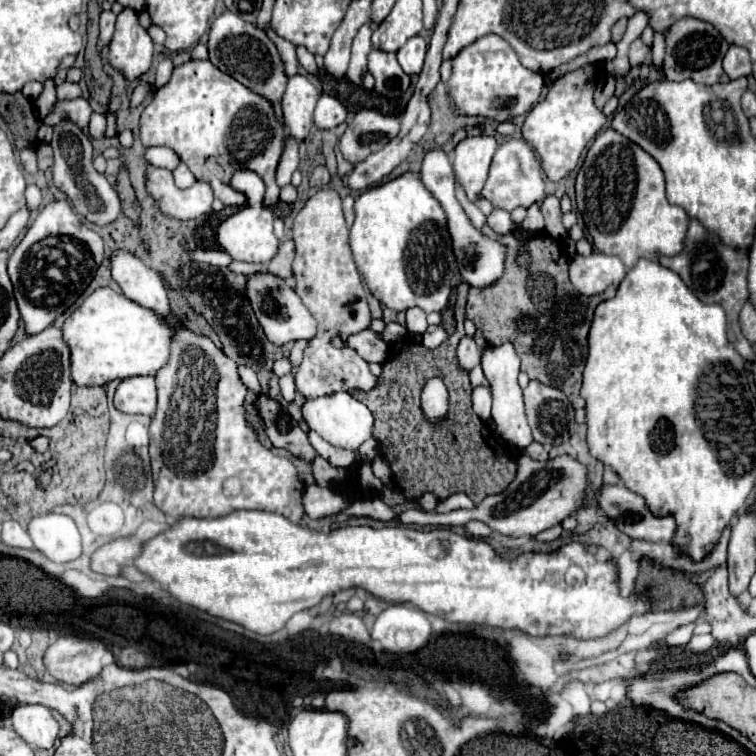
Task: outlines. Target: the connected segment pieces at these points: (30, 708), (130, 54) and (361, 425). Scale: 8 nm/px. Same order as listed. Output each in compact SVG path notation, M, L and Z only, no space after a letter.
M16 705L12 709L16 733L34 749L52 749L60 725L44 705Z
M126 7L116 21L116 33L110 43L110 65L118 69L126 81L142 77L152 65L152 39L140 27L134 9Z
M334 393L334 395L324 395L316 399L308 399L306 405L302 407L304 421L310 425L312 431L316 431L320 437L330 441L336 447L344 447L350 451L358 451L358 447L372 437L374 431L374 415L370 409L354 399L350 393Z

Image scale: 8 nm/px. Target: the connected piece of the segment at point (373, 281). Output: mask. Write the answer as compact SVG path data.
M404 173L394 181L370 187L356 199L354 223L350 227L350 249L370 293L392 311L406 311L410 307L420 307L426 313L442 311L448 303L452 287L458 285L446 215L416 173Z

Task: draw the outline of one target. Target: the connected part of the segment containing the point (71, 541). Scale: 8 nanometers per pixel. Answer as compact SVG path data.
M46 513L28 523L34 547L54 563L68 563L80 557L82 543L76 523L68 515Z

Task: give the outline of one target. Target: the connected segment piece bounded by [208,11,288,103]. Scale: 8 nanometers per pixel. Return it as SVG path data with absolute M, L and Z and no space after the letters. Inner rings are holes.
M224 11L212 23L208 51L210 51L210 61L220 71L238 79L242 85L246 85L248 89L264 95L272 103L282 99L282 93L284 93L286 81L288 81L288 77L284 73L284 63L278 55L276 45L256 25L242 21L238 15L234 15L230 11Z

